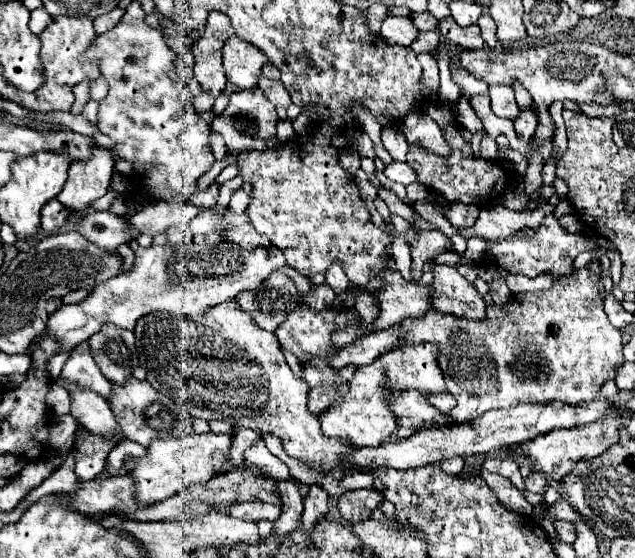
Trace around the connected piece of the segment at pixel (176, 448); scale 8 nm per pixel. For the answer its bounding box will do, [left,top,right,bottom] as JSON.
[130,430,234,504]

